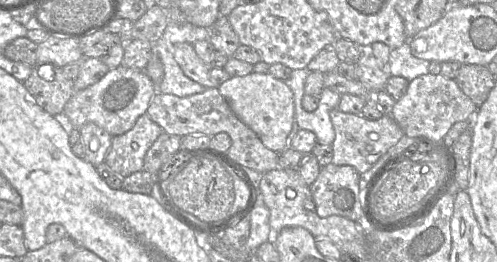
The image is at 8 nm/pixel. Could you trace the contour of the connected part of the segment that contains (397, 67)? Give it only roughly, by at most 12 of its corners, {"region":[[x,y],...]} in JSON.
{"region":[[407,40],[391,49],[389,76],[410,82],[428,74],[429,61],[411,54]]}

